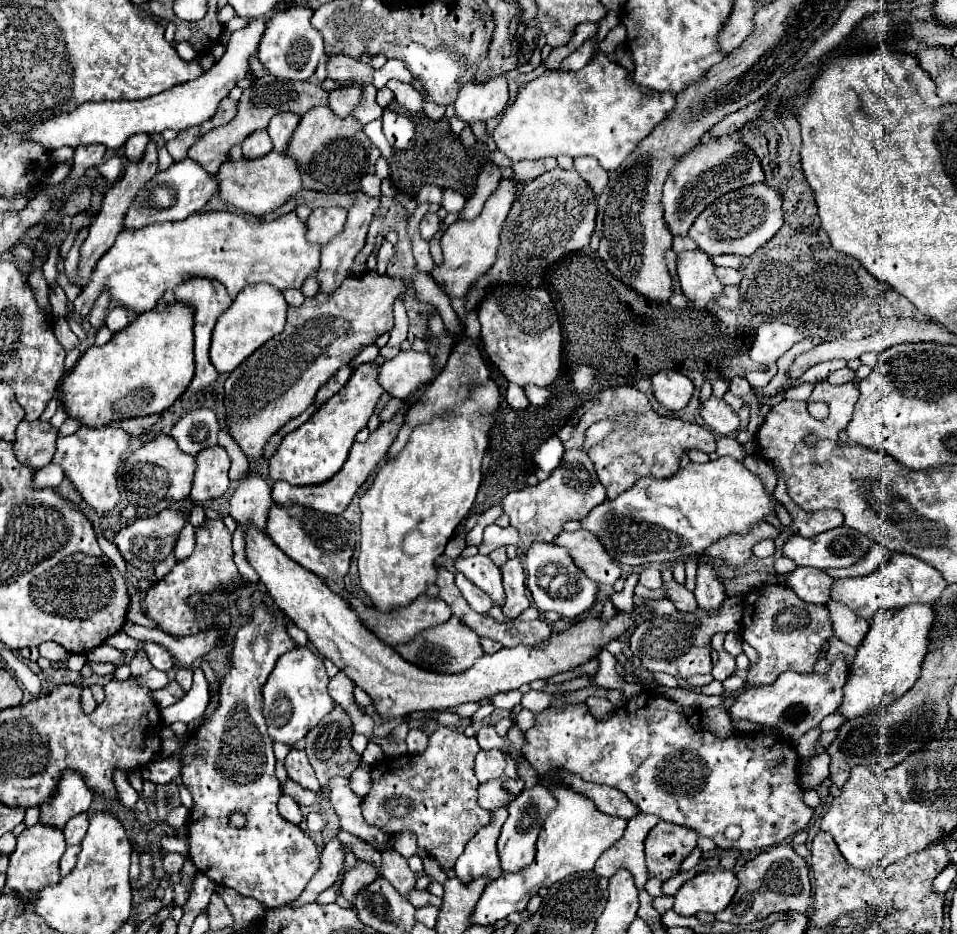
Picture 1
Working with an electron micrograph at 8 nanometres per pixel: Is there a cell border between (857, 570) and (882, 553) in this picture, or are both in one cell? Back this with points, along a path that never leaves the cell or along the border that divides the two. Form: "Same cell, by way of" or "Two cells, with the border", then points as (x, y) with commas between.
Same cell, by way of (869, 563)

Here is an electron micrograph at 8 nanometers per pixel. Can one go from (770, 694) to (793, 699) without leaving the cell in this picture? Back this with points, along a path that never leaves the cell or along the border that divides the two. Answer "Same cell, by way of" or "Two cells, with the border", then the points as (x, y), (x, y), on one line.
Same cell, by way of (782, 702)

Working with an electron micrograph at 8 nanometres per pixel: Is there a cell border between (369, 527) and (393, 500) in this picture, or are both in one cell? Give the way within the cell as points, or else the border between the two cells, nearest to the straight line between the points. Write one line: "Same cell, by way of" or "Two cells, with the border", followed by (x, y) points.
Same cell, by way of (382, 515)

